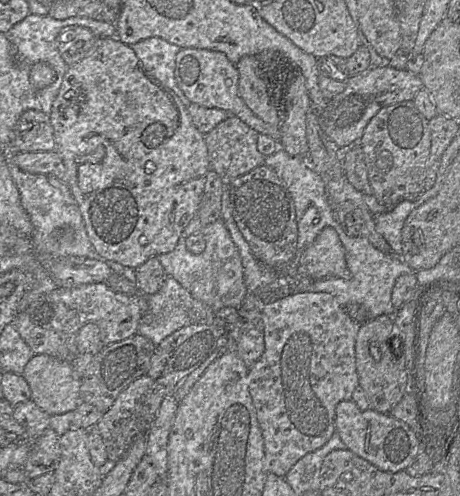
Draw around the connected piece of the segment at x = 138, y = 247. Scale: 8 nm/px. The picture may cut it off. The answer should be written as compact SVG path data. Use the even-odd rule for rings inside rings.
M116 37L98 38L84 58L67 68L50 113L47 115L53 128L56 151L61 156L67 171L67 184L79 206L88 238L99 256L105 261L114 261L136 269L149 258L172 251L183 229L196 216L203 194L205 177L209 170L205 135L193 125L182 99L144 70L131 46Z

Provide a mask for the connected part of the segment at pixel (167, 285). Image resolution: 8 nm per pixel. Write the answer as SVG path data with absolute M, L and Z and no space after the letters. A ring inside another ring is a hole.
M167 276L158 292L146 295L148 308L137 333L158 345L165 337L191 323L193 296L172 277Z

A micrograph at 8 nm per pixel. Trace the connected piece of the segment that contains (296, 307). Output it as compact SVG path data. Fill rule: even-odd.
M295 292L266 303L260 310L263 322L264 351L252 364L247 373L247 386L255 409L256 419L262 434L266 456L266 473L284 477L291 467L309 452L315 451L327 443L335 432L335 409L340 401L351 400L354 389L358 386L358 373L355 359L356 335L360 324L352 320L334 296L326 292Z

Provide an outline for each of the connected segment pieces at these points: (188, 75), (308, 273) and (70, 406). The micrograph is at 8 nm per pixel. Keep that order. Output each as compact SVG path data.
M180 48L175 57L174 77L179 89L194 104L205 108L219 108L236 116L258 134L268 135L275 141L280 139L280 128L257 117L238 94L239 73L227 56L218 51Z
M323 228L314 241L299 253L297 272L313 281L326 277L352 279L344 247L334 228Z
M37 354L26 364L22 376L30 386L32 400L49 415L74 411L80 402L81 379L75 376L70 362Z

